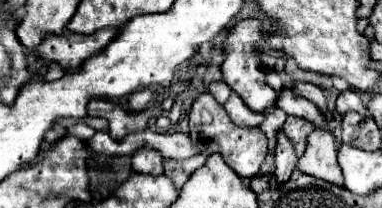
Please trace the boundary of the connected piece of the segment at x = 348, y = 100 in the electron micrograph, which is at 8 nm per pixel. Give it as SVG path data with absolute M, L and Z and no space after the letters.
M347 89L347 91L341 91L339 97L337 97L337 111L339 113L347 113L347 111L359 111L359 113L365 113L365 105L361 103L359 99L359 93L353 91L353 89Z

